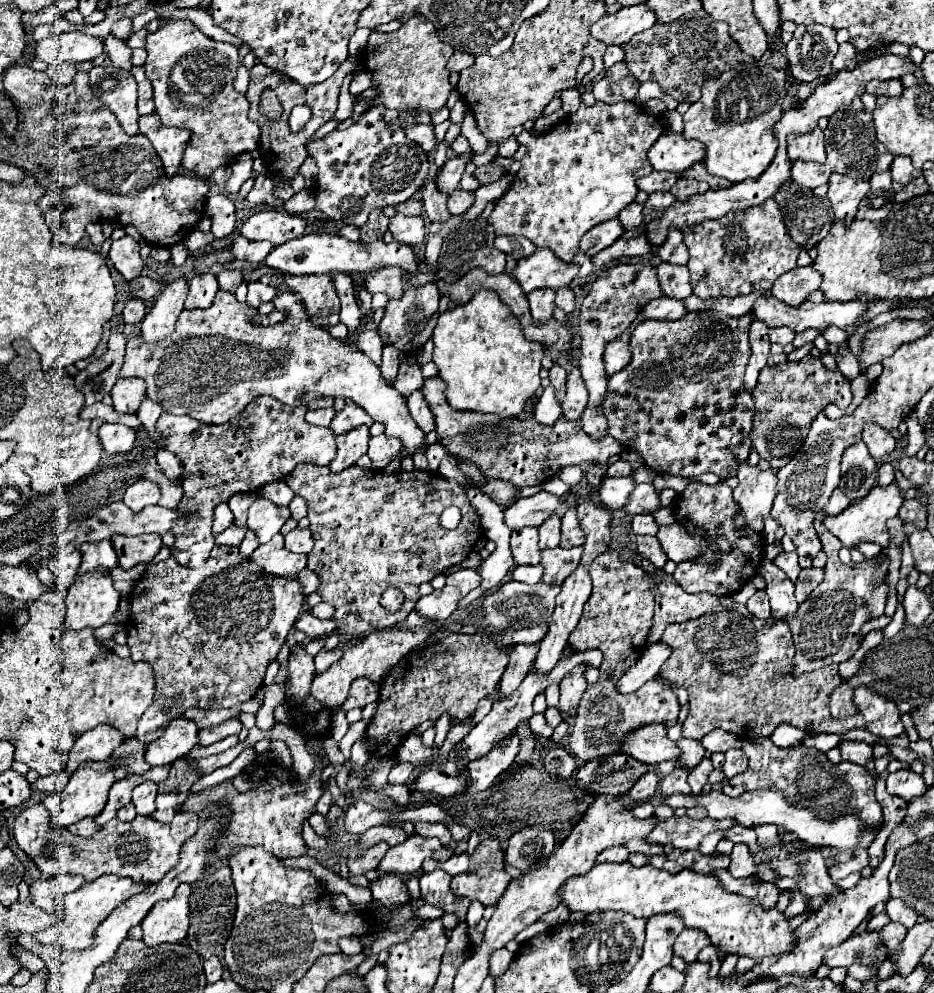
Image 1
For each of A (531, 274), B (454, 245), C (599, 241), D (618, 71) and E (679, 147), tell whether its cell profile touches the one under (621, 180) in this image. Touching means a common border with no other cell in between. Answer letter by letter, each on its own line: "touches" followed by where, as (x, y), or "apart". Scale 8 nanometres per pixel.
A: touches (554, 254)
B: touches (492, 226)
C: touches (591, 228)
D: touches (614, 102)
E: touches (649, 149)

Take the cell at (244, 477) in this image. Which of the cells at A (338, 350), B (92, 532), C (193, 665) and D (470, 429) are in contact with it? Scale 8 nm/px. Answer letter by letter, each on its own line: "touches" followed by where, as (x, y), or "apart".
A: touches (236, 414)
B: touches (175, 519)
C: touches (190, 566)
D: apart

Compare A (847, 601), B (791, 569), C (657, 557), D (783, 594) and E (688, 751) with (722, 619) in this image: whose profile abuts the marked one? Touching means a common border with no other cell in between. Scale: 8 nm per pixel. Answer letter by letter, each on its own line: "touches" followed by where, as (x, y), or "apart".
A: touches (794, 656)
B: apart
C: apart
D: touches (778, 618)
E: touches (690, 738)

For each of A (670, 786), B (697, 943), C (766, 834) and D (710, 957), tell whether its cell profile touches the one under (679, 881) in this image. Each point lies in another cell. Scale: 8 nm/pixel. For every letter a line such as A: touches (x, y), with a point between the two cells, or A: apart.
A: apart
B: touches (703, 930)
C: apart
D: touches (715, 949)

